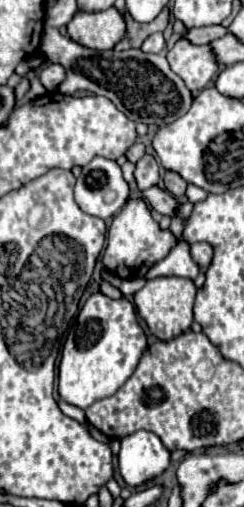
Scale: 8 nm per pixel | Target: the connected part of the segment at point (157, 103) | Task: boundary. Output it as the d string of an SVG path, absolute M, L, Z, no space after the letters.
M53 27L43 29L41 49L47 53L49 61L63 65L67 73L65 81L59 85L59 93L73 95L77 89L81 89L81 91L91 91L93 95L103 95L111 99L113 105L135 123L147 123L159 127L161 123L171 123L179 119L179 115L185 115L187 109L191 107L193 101L191 91L183 85L183 79L171 71L165 53L151 55L143 53L141 49L93 51L73 43Z

